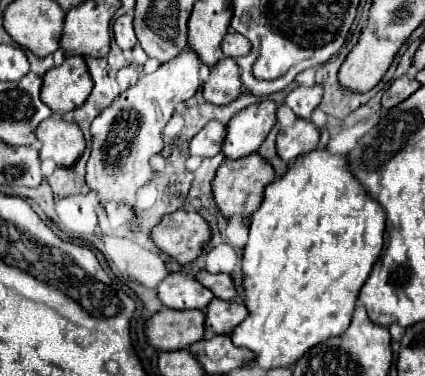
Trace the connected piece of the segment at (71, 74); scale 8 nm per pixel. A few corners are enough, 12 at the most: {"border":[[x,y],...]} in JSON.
{"border":[[67,55],[43,77],[41,99],[63,115],[93,89],[81,55]]}

